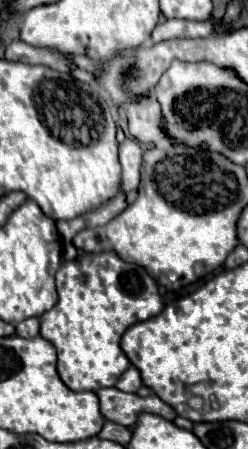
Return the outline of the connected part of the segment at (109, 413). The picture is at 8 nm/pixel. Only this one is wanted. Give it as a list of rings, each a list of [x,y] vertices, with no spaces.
[[[101,388],[101,390],[97,390],[97,396],[99,396],[99,404],[101,404],[101,414],[107,420],[127,426],[127,428],[131,428],[135,424],[135,420],[141,412],[159,414],[167,420],[175,420],[175,416],[177,416],[175,410],[155,394],[141,398],[137,394],[127,394],[117,388]]]

